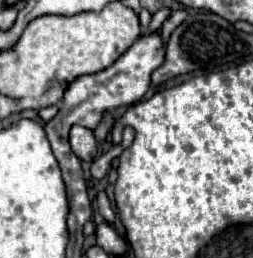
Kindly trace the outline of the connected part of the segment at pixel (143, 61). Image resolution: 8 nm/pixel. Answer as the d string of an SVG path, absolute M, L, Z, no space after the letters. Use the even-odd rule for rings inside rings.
M160 31L142 33L138 37L138 41L124 55L120 55L120 59L116 63L112 63L108 69L94 73L94 75L82 75L66 87L62 107L58 109L56 117L46 123L44 129L46 129L48 141L54 149L54 155L60 163L60 169L64 173L64 183L68 189L74 189L74 177L72 177L72 171L68 171L68 139L66 137L68 137L70 127L82 125L82 127L94 131L100 125L102 115L106 111L114 111L118 107L138 103L150 87L152 71L164 63L164 57L166 57L166 45L160 37Z

